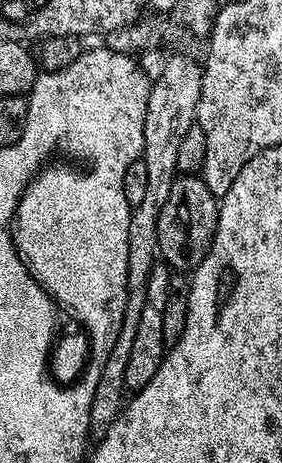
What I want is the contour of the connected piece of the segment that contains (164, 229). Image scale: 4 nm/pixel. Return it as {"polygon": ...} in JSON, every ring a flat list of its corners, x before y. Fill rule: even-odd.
{"polygon":[[177,177,170,189,170,197,166,197,166,205,162,205,162,213,158,213,158,253,161,260,178,273,190,273,206,257,212,247,216,231,208,231,208,227,188,227,192,219,188,215,220,215,218,196,210,193,210,189,200,177],[180,247,192,247,192,255,172,255,172,251,180,251],[192,259,192,263,188,263]]}

